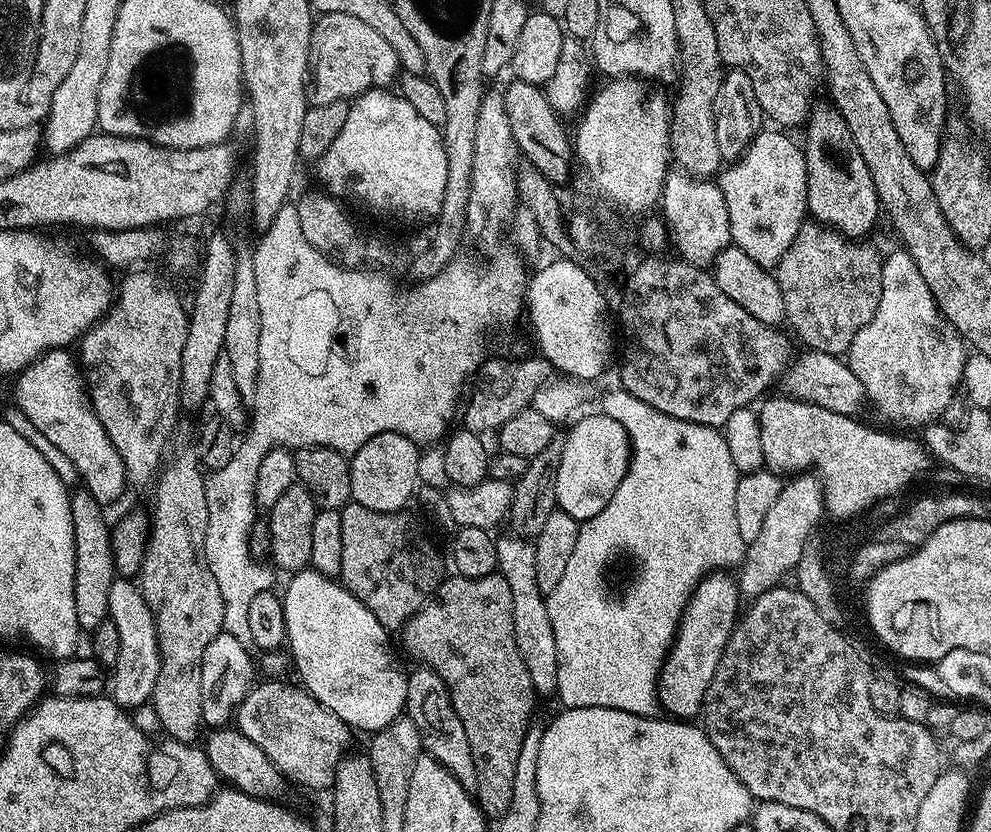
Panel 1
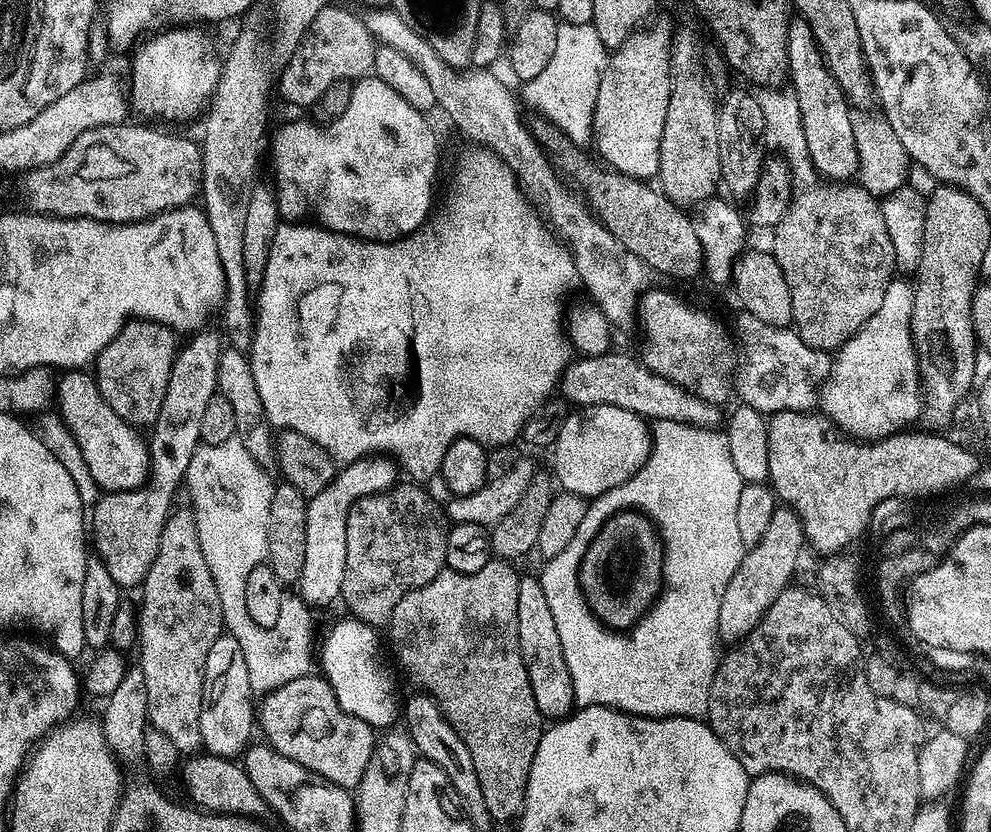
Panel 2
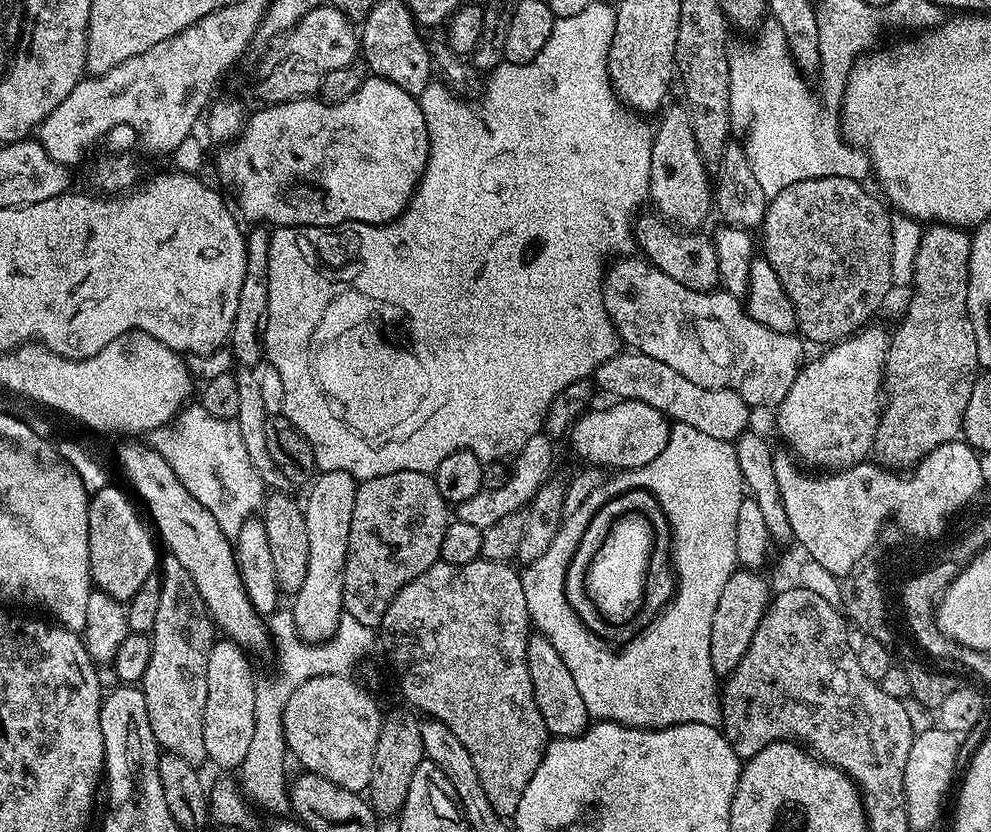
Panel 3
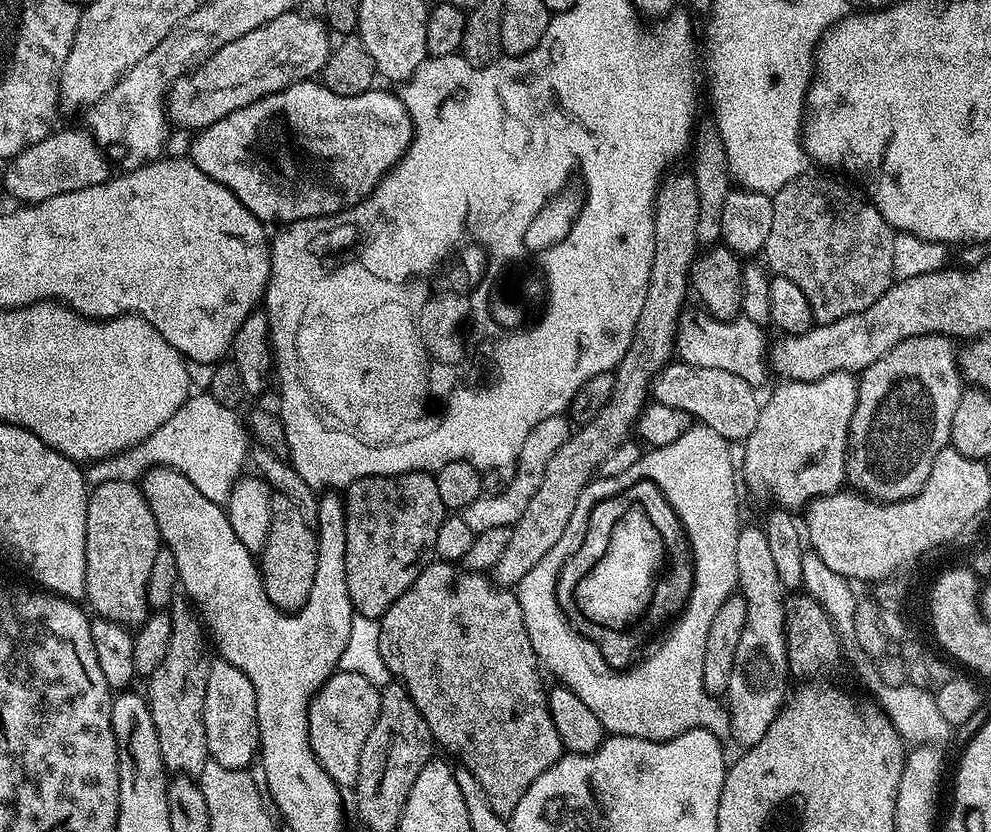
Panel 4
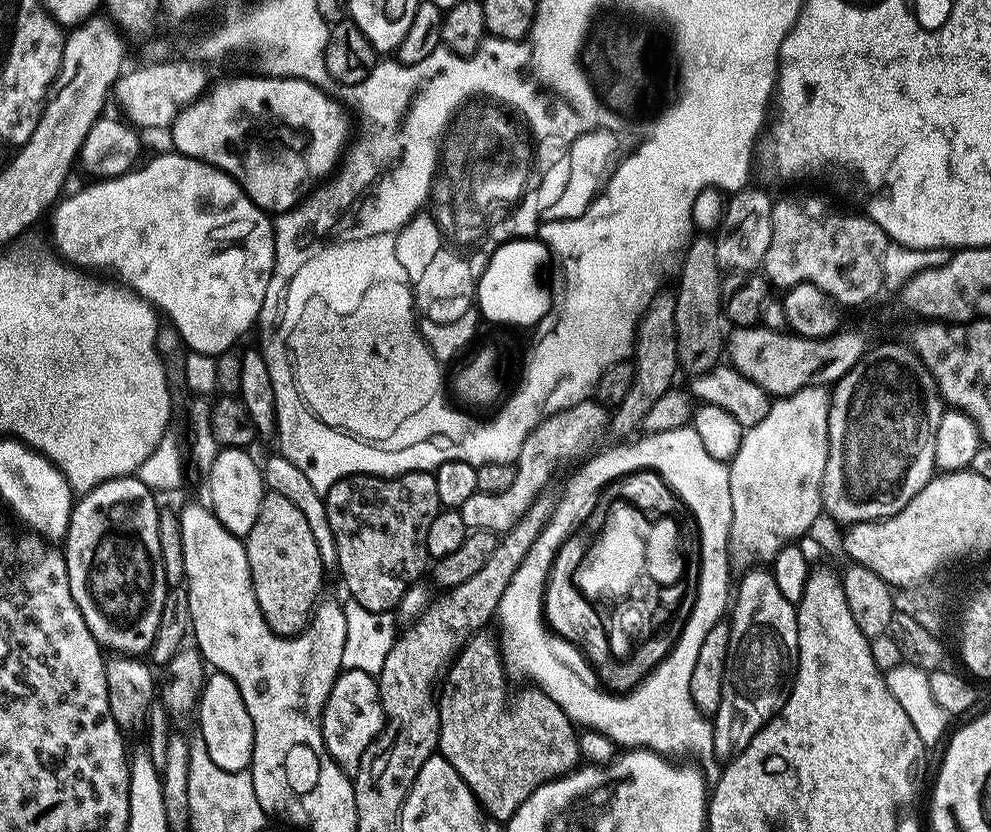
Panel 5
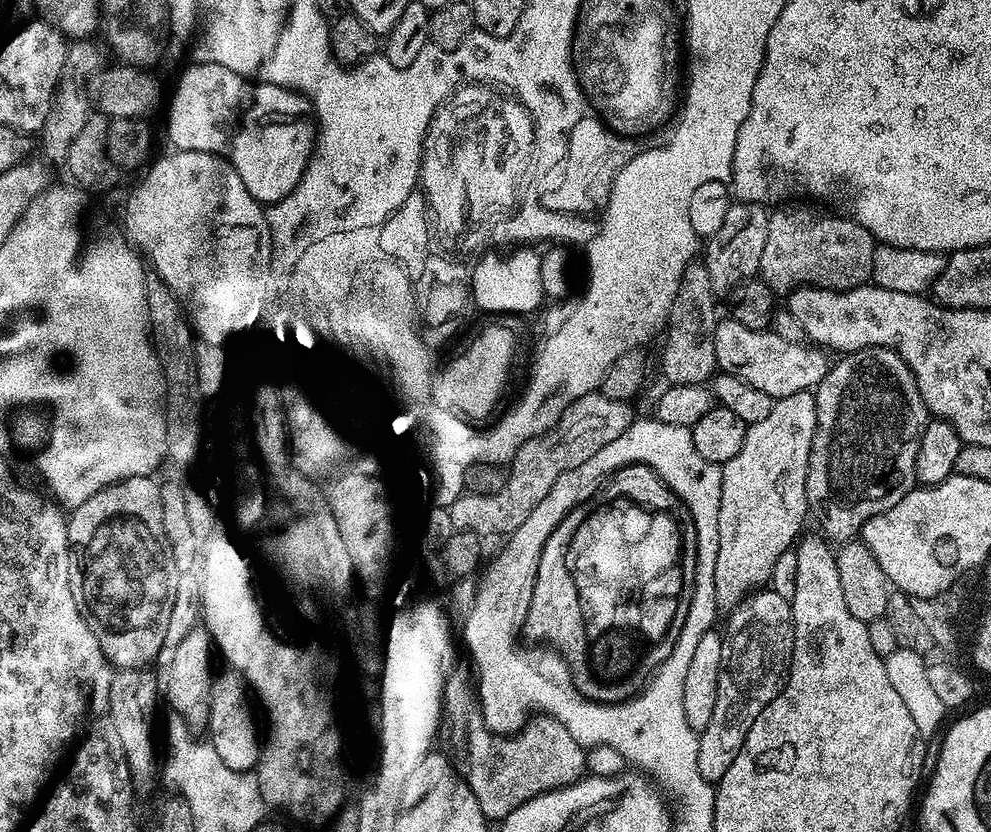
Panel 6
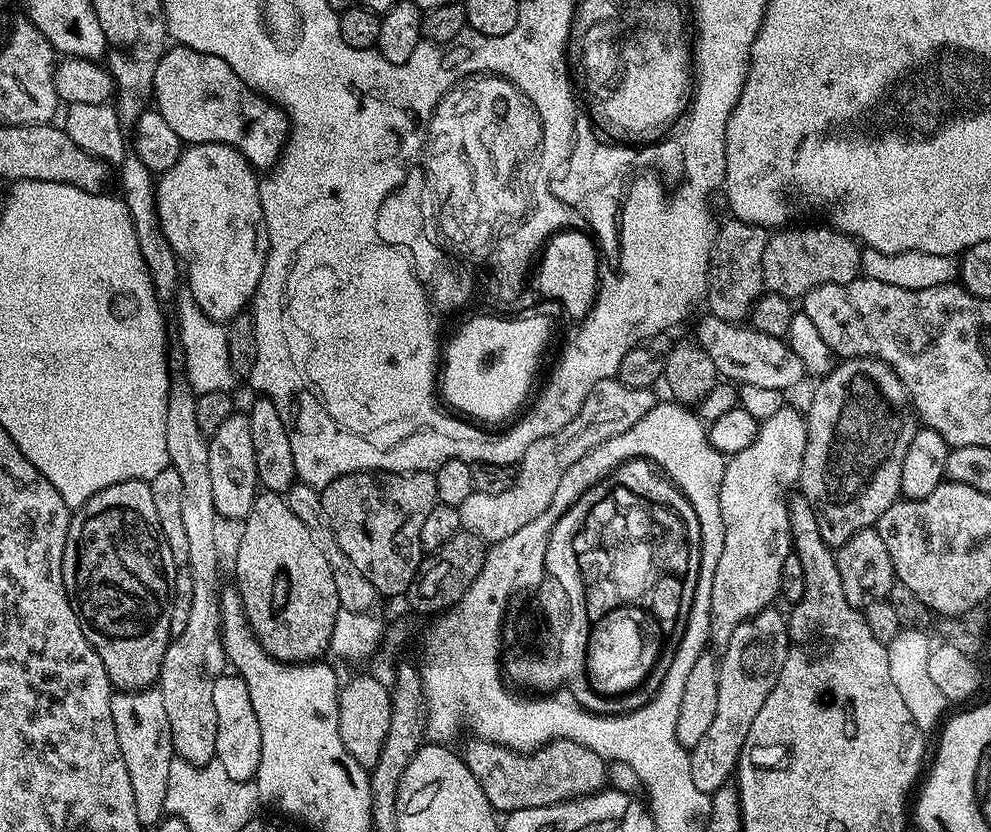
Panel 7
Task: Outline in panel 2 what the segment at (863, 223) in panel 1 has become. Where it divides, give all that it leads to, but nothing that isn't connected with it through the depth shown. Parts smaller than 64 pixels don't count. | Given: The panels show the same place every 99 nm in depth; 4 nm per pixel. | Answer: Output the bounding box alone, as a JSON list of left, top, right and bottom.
[786,19,858,182]

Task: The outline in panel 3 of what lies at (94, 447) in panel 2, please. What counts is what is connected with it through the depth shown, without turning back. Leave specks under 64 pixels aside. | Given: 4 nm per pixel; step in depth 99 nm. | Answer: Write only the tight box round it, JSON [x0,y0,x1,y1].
[120,442,270,654]

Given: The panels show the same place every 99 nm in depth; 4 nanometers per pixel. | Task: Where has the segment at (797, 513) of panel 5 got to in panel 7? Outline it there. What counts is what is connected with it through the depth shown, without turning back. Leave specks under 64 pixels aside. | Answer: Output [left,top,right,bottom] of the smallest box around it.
[710,406,807,645]

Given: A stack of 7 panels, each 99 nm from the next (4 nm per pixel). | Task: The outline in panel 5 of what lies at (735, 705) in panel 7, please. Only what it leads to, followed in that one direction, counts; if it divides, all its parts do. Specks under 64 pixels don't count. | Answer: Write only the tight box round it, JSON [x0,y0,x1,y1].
[712,567,798,758]

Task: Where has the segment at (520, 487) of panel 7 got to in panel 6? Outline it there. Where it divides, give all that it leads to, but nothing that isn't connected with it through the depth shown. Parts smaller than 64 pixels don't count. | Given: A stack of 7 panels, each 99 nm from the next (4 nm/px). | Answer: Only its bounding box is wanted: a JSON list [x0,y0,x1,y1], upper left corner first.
[450,391,634,537]

